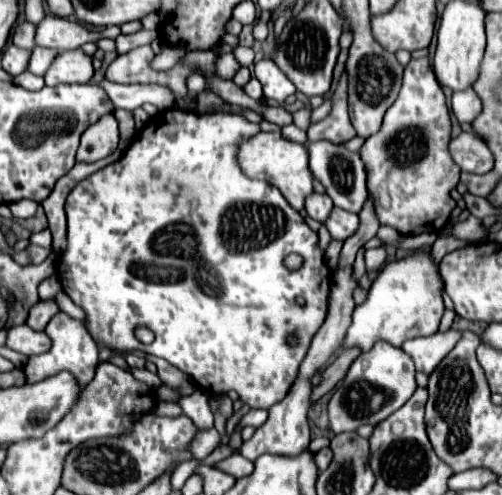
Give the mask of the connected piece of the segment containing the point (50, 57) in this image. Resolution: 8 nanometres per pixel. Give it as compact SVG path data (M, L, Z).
M34 47L30 63L28 63L28 71L32 71L34 75L44 75L48 71L48 67L52 65L52 61L56 59L58 49L46 49L46 47Z

